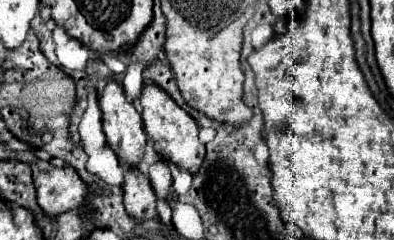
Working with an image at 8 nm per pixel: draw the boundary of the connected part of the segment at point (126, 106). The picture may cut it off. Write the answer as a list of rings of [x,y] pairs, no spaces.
[[[107,79],[101,95],[99,95],[99,109],[103,113],[103,131],[107,137],[107,143],[113,147],[113,151],[117,153],[117,157],[133,167],[141,163],[141,157],[145,153],[145,127],[143,127],[143,119],[137,113],[137,109],[133,107],[133,103],[127,101],[125,89],[117,79]]]

